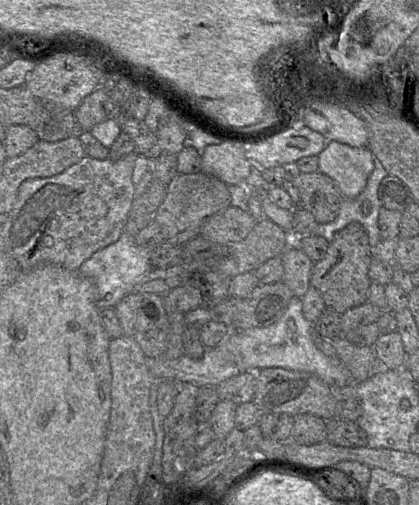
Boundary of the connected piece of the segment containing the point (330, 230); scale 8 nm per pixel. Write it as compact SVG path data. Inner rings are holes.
M374 157L374 170L369 175L364 190L356 198L343 198L338 217L331 223L319 224L317 235L331 243L339 231L353 222L359 222L368 232L371 249L376 247L382 240L379 231L379 213L382 205L378 188L387 175L381 162Z

